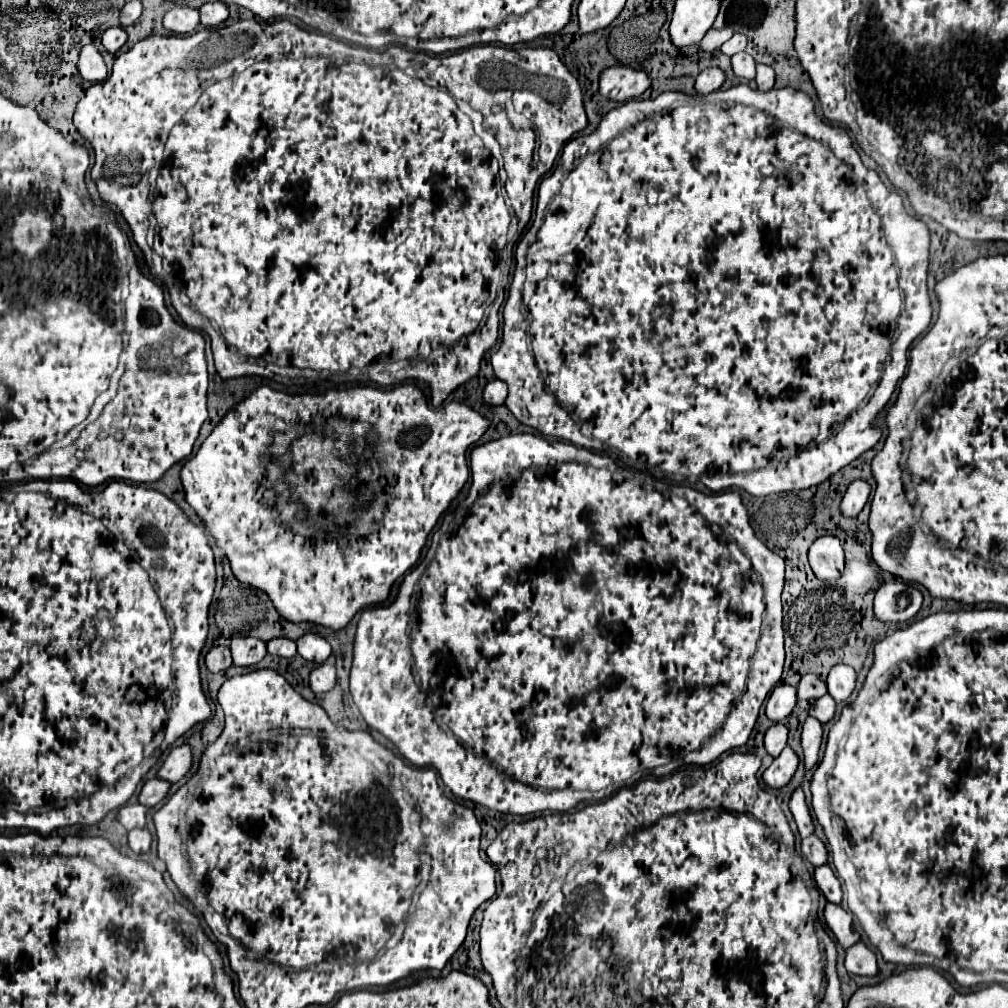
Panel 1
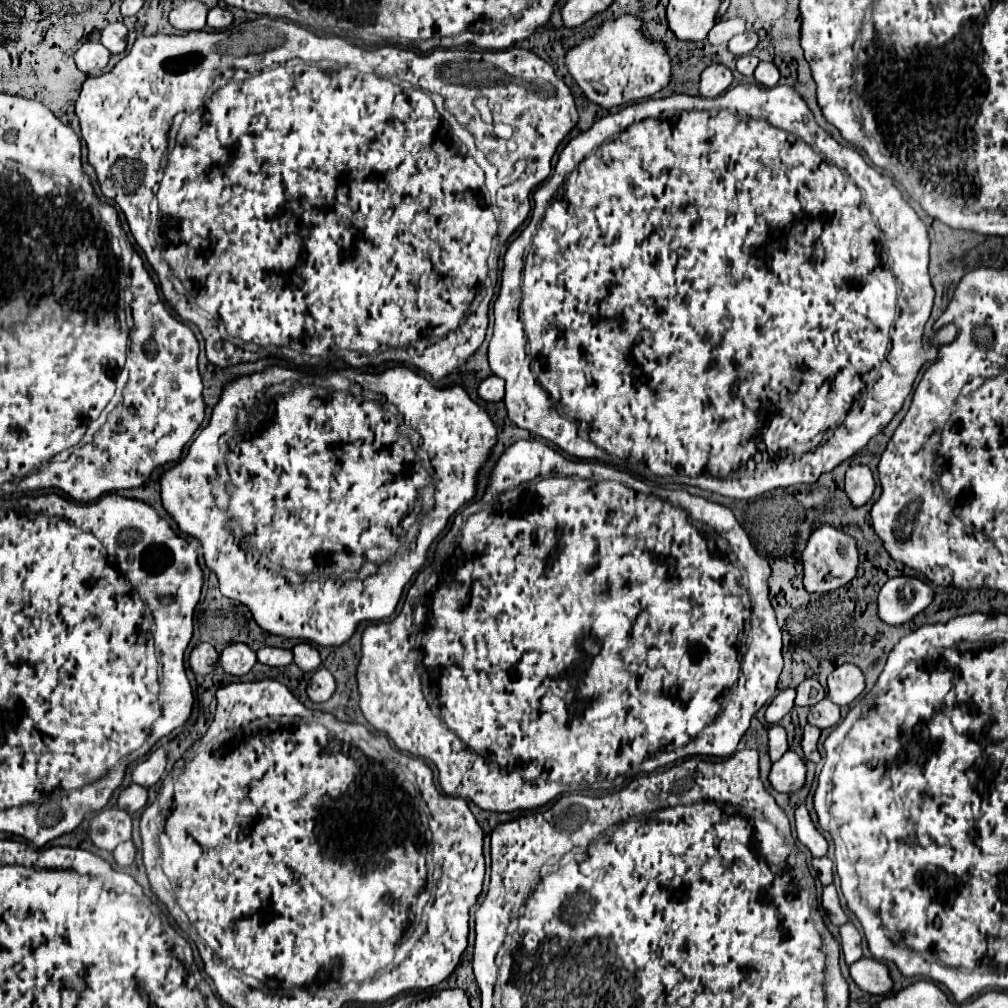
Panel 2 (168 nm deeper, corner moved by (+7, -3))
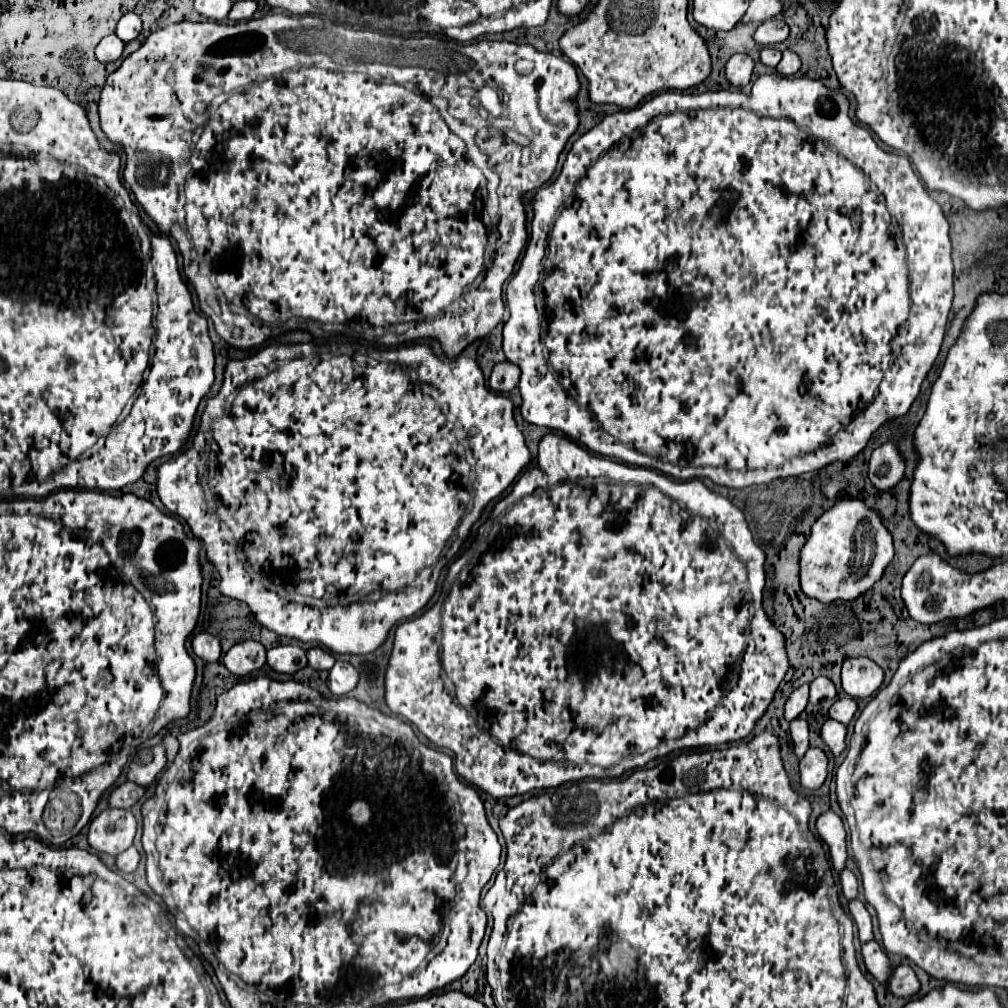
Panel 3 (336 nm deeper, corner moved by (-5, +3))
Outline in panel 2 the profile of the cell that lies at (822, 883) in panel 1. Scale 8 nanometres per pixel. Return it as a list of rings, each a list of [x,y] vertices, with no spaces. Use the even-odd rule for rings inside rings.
[[[832,884],[826,886],[824,892],[822,892],[822,906],[824,906],[826,914],[830,916],[832,924],[836,924],[836,926],[844,926],[844,924],[850,920],[848,914],[846,914],[846,910],[840,906],[840,900],[838,900],[838,894],[836,894],[836,888],[834,888]]]

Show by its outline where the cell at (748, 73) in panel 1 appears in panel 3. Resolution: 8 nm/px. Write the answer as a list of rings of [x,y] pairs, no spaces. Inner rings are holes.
[[[764,48],[760,52],[760,62],[766,64],[766,66],[776,66],[782,58],[782,52],[780,50],[774,50],[774,48]]]

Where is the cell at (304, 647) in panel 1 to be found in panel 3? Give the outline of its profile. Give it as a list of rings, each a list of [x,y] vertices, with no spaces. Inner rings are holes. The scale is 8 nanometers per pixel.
[[[310,648],[308,650],[308,664],[316,670],[330,670],[334,666],[334,656],[324,648]]]

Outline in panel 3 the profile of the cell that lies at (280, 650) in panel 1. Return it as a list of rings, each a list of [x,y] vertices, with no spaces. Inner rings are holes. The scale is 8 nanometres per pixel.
[[[280,644],[268,650],[268,664],[272,670],[282,674],[294,674],[296,670],[306,666],[306,650],[292,644]]]

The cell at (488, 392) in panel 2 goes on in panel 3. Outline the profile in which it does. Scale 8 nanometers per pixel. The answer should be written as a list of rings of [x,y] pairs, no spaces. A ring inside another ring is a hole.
[[[502,362],[496,364],[490,376],[490,388],[496,392],[510,392],[512,388],[518,386],[518,378],[520,378],[520,368],[510,364],[510,362]]]

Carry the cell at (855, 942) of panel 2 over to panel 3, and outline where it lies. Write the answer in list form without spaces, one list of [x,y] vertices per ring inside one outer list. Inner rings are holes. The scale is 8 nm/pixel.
[[[870,940],[870,942],[864,942],[862,944],[862,958],[864,958],[864,966],[866,966],[866,970],[880,982],[880,984],[884,984],[884,980],[888,978],[888,968],[892,966],[890,964],[890,960],[888,960],[888,956],[886,956],[886,952],[874,942],[874,940]]]

